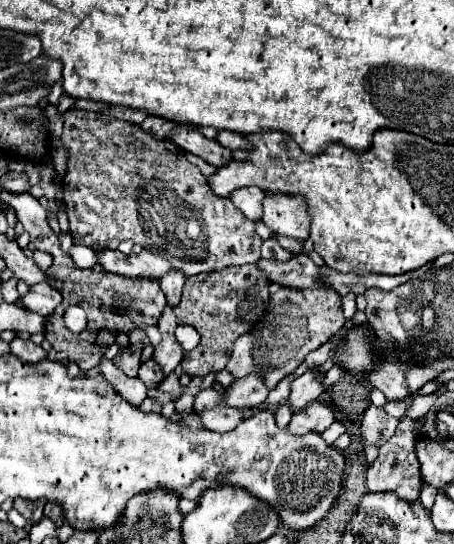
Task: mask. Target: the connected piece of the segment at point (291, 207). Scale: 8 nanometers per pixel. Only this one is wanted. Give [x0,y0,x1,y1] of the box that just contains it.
[262,193,312,239]

